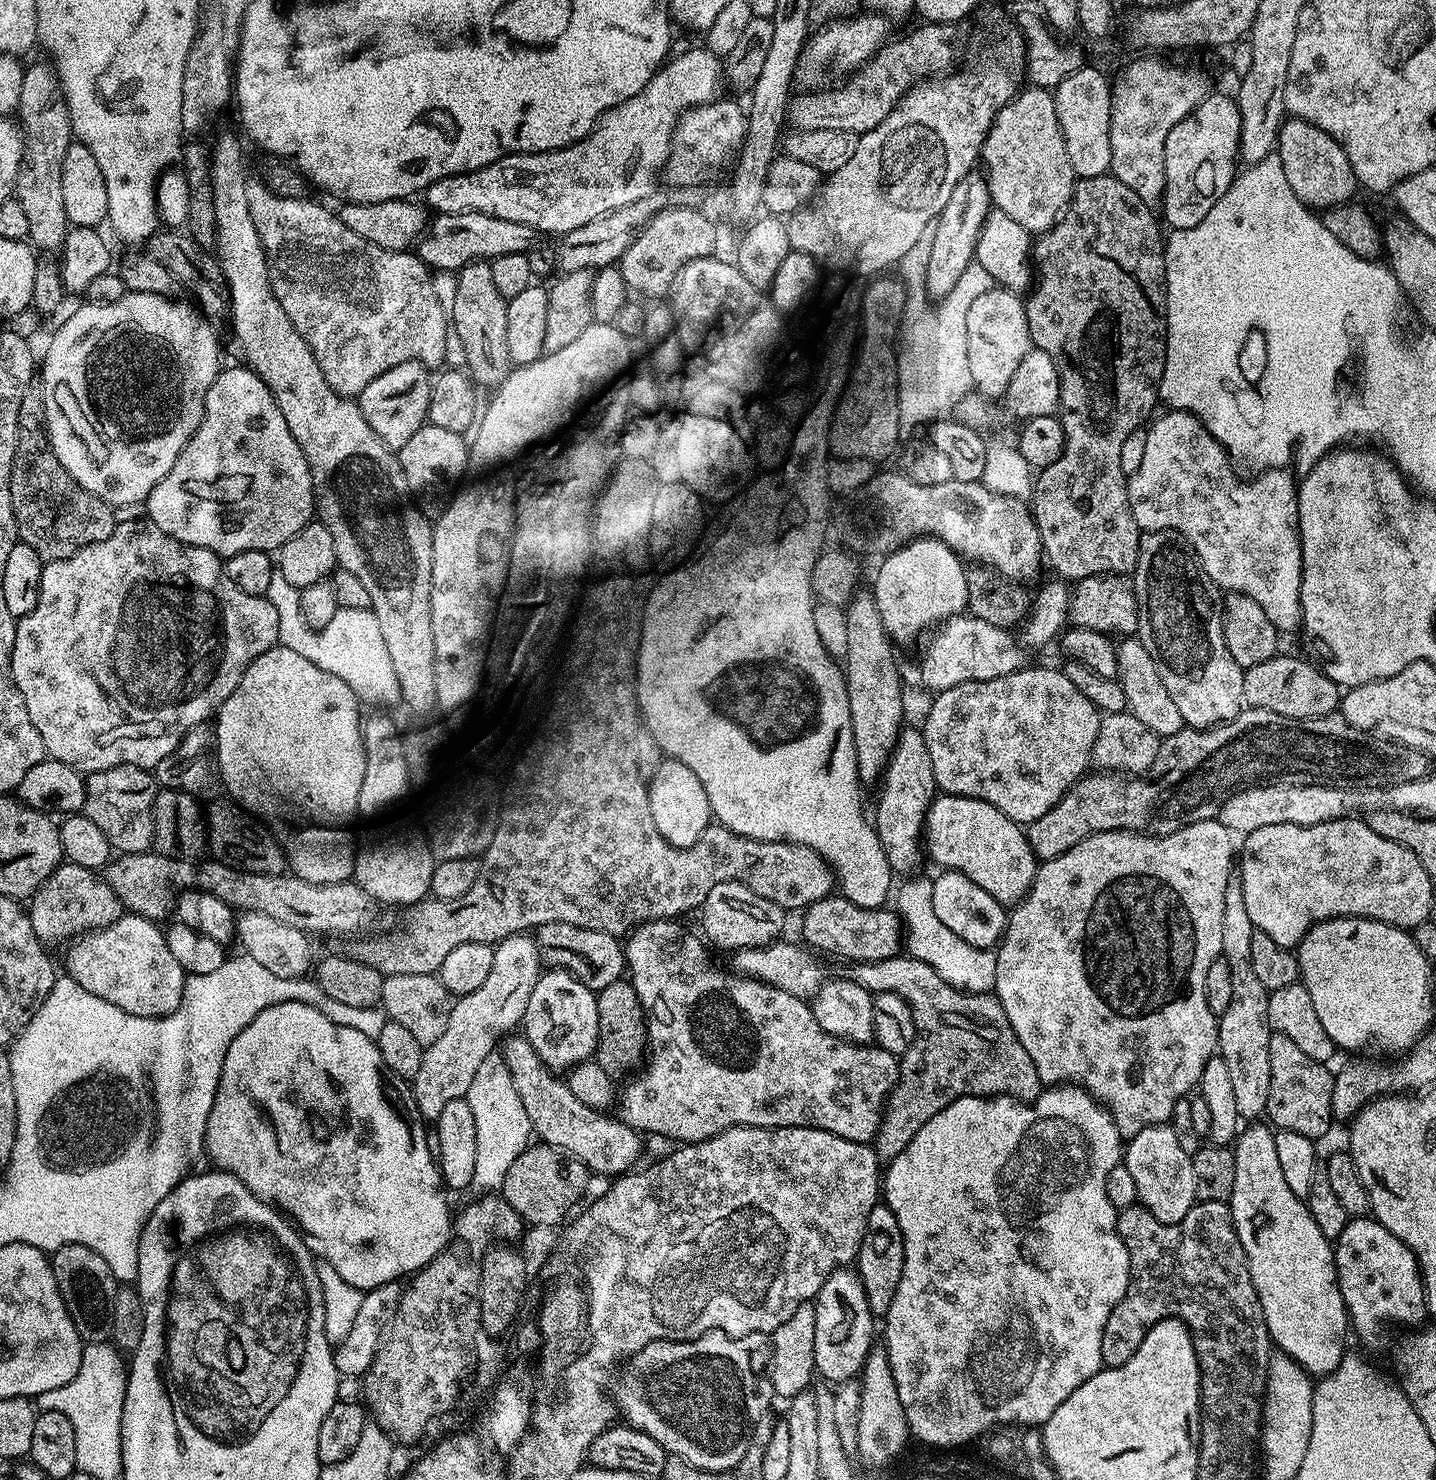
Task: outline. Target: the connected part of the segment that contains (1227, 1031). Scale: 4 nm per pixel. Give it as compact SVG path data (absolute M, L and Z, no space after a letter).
M1233 874L1228 877L1226 907L1222 910L1221 952L1222 959L1230 969L1233 997L1218 1018L1217 1049L1229 1069L1238 1114L1248 1122L1259 1119L1267 1111L1270 1090L1269 1038L1272 1031L1269 1026L1269 990L1255 976L1254 966L1251 965L1250 941L1256 932L1250 922L1250 914L1246 911L1246 898L1242 894L1240 877Z

